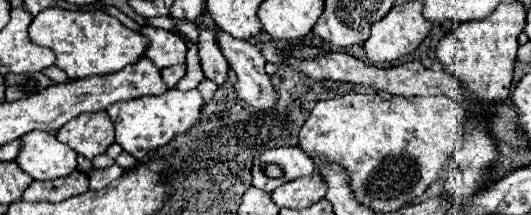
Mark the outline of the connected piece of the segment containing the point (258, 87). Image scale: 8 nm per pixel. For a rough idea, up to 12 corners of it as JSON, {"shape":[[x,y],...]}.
{"shape":[[220,28],[216,38],[236,72],[236,94],[252,108],[276,104],[256,44]]}

